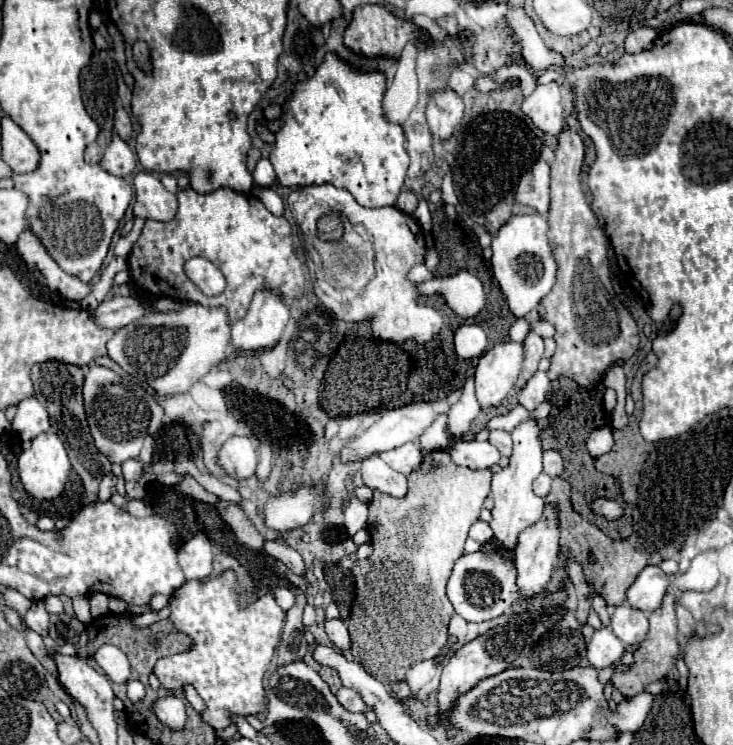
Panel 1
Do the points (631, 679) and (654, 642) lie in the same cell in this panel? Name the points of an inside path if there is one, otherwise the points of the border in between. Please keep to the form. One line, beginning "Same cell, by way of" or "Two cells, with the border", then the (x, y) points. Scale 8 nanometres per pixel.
Same cell, by way of (642, 656)

